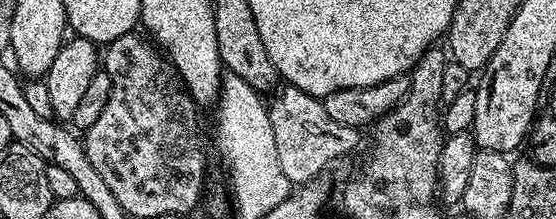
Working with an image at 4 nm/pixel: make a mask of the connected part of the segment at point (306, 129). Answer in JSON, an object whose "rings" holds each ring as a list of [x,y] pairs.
{"rings":[[[289,85],[283,86],[274,97],[268,103],[272,134],[276,137],[280,169],[284,169],[284,177],[288,177],[291,185],[306,185],[317,180],[318,174],[329,163],[357,149],[359,128],[340,125],[340,121],[328,117],[328,109],[324,109],[322,100]]]}

